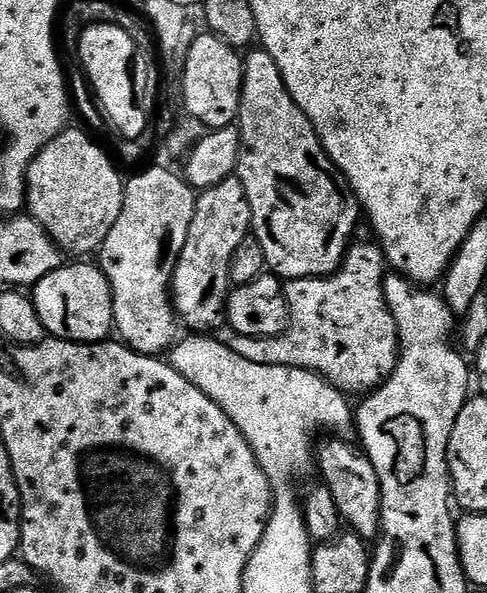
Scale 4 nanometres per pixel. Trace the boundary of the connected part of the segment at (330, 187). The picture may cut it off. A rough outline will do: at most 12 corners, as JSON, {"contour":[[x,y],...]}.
{"contour":[[243,55],[239,178],[281,280],[335,273],[362,218],[284,87]]}

